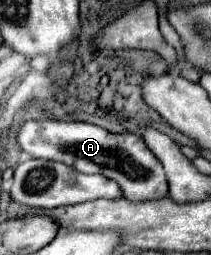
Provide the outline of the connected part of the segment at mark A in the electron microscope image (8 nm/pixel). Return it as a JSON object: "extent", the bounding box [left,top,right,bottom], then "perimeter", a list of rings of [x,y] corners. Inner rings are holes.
{"extent":[18,119,168,201],"perimeter":[[[46,119],[26,121],[18,131],[18,143],[30,157],[60,161],[84,173],[106,175],[122,187],[124,197],[130,201],[150,201],[168,195],[168,179],[162,163],[144,145],[144,139],[134,133],[116,135],[92,123]]]}

